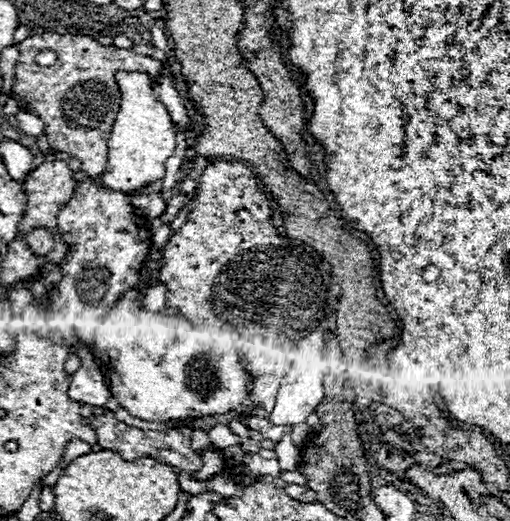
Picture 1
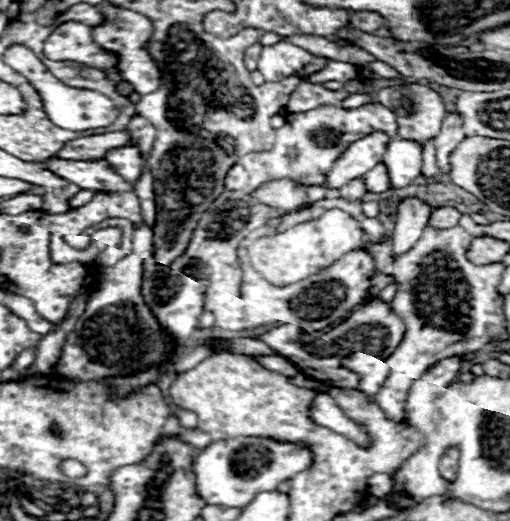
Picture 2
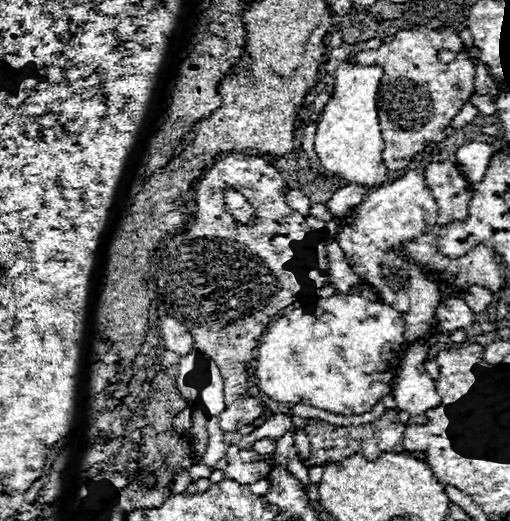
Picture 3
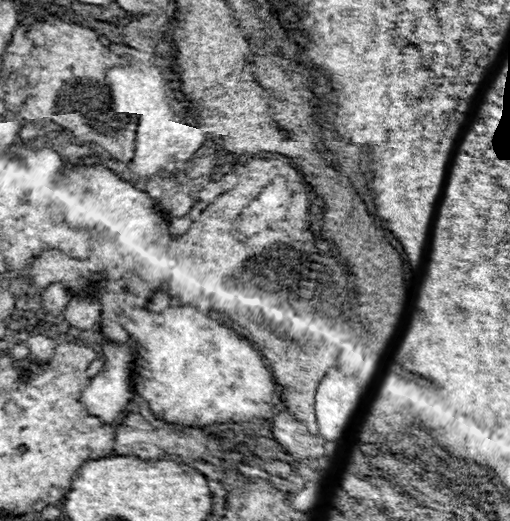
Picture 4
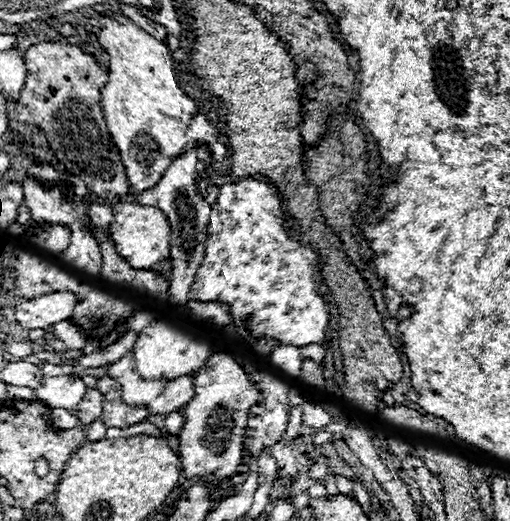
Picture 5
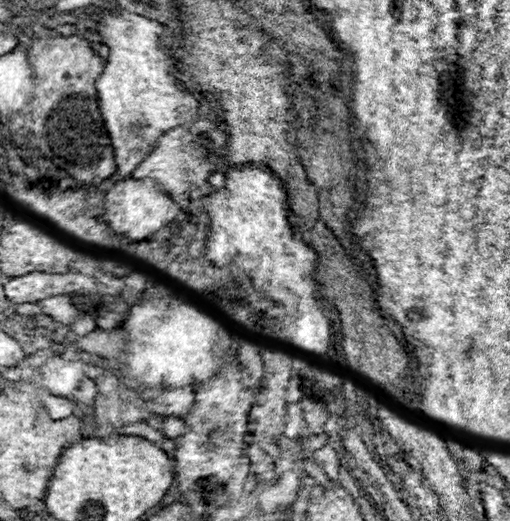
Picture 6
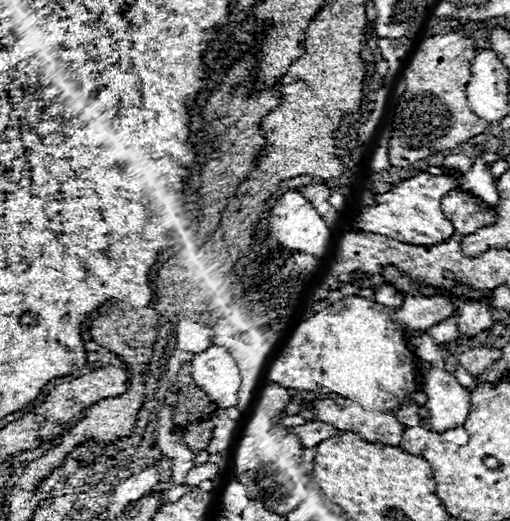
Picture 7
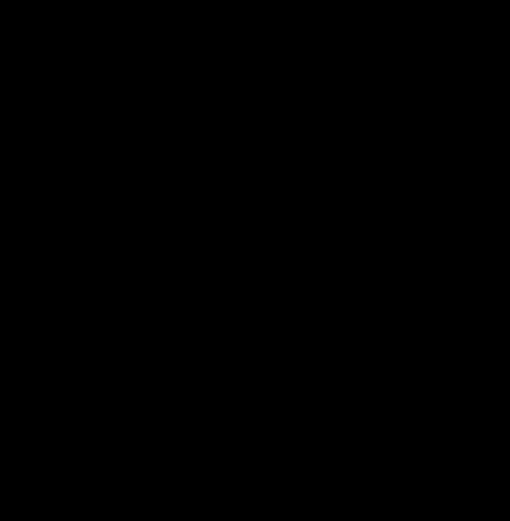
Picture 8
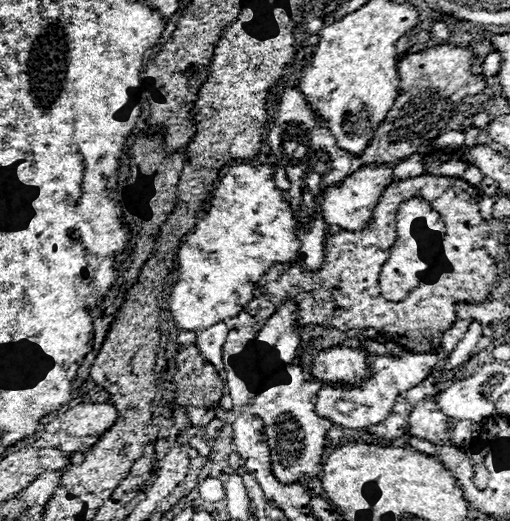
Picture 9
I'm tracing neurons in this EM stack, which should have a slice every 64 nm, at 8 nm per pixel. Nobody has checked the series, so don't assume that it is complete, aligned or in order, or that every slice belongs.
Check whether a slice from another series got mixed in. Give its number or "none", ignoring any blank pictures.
2

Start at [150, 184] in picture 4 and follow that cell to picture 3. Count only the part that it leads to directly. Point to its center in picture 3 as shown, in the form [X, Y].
[343, 199]

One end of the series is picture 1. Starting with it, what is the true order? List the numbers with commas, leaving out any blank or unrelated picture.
1, 3, 4, 7, 6, 5, 9

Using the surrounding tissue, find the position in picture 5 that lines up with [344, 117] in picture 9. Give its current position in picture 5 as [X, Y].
[156, 145]

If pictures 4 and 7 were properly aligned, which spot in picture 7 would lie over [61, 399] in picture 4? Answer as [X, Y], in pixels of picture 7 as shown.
[485, 413]

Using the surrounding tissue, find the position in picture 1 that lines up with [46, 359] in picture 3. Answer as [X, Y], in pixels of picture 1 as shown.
[482, 363]

